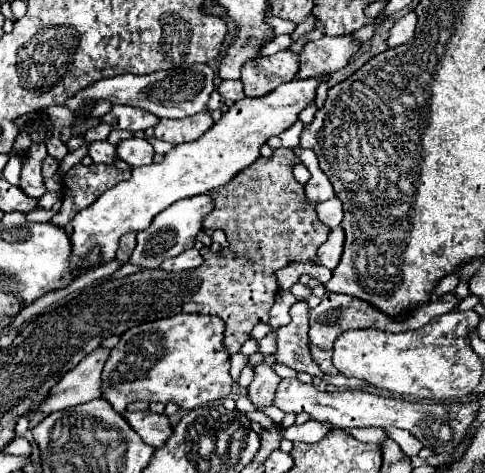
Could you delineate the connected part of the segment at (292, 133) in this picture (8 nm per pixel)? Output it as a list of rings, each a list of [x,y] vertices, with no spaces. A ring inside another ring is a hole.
[[[296,121],[292,127],[288,127],[282,135],[276,135],[274,139],[268,141],[268,145],[272,149],[278,149],[278,147],[288,147],[288,149],[294,149],[300,141],[300,133],[302,133],[302,121]]]

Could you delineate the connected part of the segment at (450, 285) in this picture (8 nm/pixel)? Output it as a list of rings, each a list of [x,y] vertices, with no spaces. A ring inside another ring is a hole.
[[[446,275],[446,277],[442,277],[440,281],[438,281],[438,285],[434,287],[434,295],[444,295],[444,293],[448,293],[448,291],[454,291],[456,289],[456,285],[458,285],[458,275]]]

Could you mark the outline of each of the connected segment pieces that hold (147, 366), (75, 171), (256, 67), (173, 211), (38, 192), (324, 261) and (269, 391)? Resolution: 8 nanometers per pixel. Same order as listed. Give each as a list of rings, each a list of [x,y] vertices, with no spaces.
[[[180,313],[148,321],[128,329],[102,371],[102,397],[122,413],[132,401],[176,403],[182,409],[196,409],[232,391],[230,355],[224,349],[224,323],[216,315]]]
[[[74,165],[64,175],[64,199],[62,209],[52,217],[52,225],[64,227],[80,209],[92,205],[104,191],[130,179],[130,169],[122,171],[114,165]]]
[[[284,49],[270,57],[258,57],[250,59],[246,67],[242,67],[242,83],[244,93],[248,97],[262,97],[270,91],[274,91],[280,83],[292,81],[298,73],[300,59],[298,53]]]
[[[196,195],[190,199],[182,199],[174,205],[170,205],[162,215],[154,217],[154,223],[138,233],[138,245],[130,255],[130,263],[138,265],[142,269],[158,269],[164,259],[176,257],[186,249],[194,247],[196,233],[202,229],[202,219],[212,211],[212,199],[210,195]]]
[[[32,143],[28,149],[24,163],[22,163],[22,173],[20,173],[20,189],[28,197],[42,197],[46,193],[44,187],[44,177],[40,175],[40,165],[42,159],[46,157],[46,145],[44,143]]]
[[[336,227],[330,231],[328,239],[318,247],[316,265],[324,265],[328,269],[334,269],[340,261],[342,245],[344,245],[344,231],[342,231],[342,227]]]
[[[268,355],[264,359],[262,365],[254,367],[254,381],[248,387],[248,397],[254,403],[254,407],[264,409],[274,405],[274,391],[280,383],[280,377],[272,371],[272,363],[274,363],[274,355]]]

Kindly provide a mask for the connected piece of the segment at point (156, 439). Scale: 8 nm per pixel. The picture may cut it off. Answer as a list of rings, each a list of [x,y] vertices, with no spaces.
[[[124,411],[122,417],[142,437],[144,443],[148,443],[156,449],[164,447],[164,443],[174,433],[166,415],[158,415],[158,413],[152,413],[152,411],[136,411],[136,413]]]

